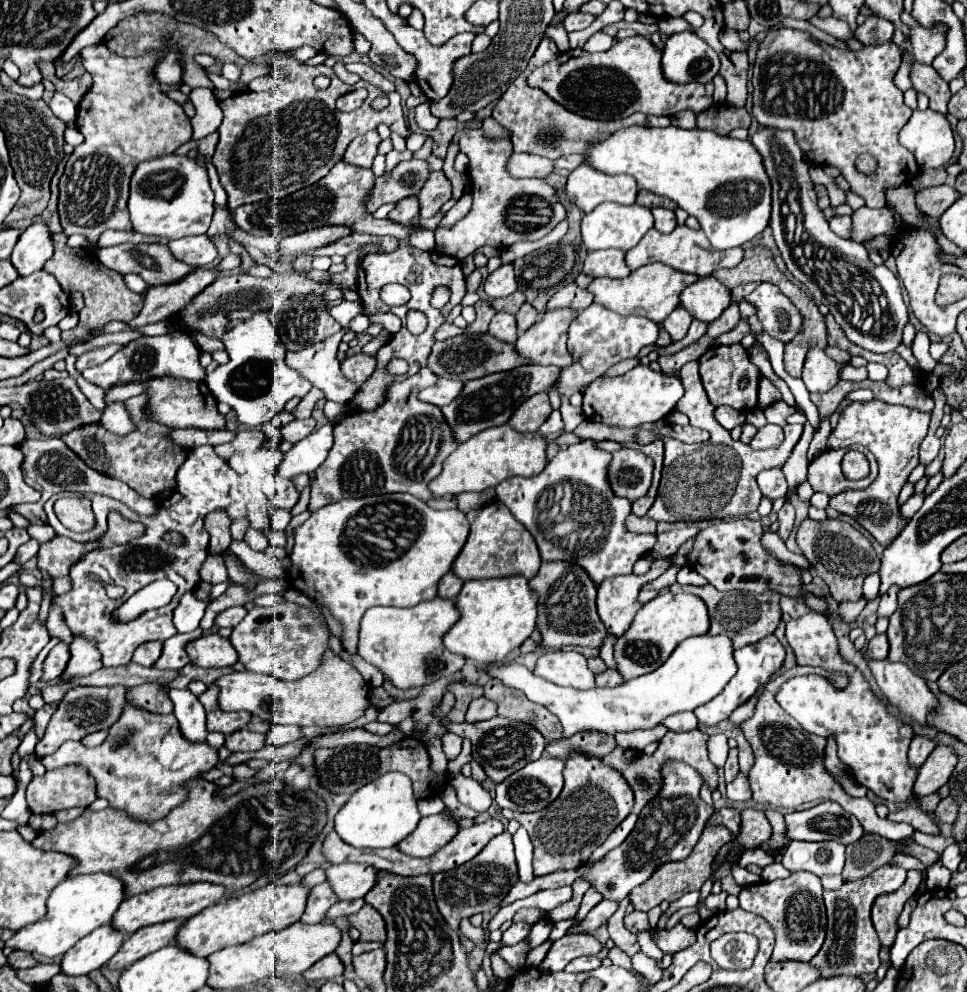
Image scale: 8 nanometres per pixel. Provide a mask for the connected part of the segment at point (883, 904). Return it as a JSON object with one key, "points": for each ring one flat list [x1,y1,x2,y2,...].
{"points":[[910,870,900,890,892,894,884,894,876,900,872,908,872,922,874,922,874,928,884,948,890,948,894,944,894,938,898,932,898,916,904,908,904,902,918,890,920,880,922,880,922,874,916,870]]}

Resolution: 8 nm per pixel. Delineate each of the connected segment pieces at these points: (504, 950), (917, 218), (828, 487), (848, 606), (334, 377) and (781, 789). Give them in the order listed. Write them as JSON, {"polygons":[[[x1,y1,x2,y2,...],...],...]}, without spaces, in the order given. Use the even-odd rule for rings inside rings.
{"polygons":[[[528,938,516,945,504,946,498,950,499,955,516,971,525,967,528,952]],[[906,183,895,189,888,189,886,192,887,203,889,207,898,212,903,224,905,222,908,226,924,227,925,222,915,203,916,191,912,187,906,186,911,186,911,184]],[[846,448,840,450,824,450,818,458,814,458,808,466,808,482,812,484,814,492,826,492,828,496,836,496,842,490,848,488,866,488,878,474,878,466,876,466,876,458,870,456,870,474,862,480,846,480,842,470,840,470,840,462,842,456,846,454]],[[862,596,860,600,856,600,856,602,842,602,840,604,840,618,844,618,846,622,852,622,862,610,864,610,864,606,866,606,866,598]],[[344,330,336,332,334,336,322,342,316,342,310,348,286,354,286,364,290,368,294,368,306,380,310,380,312,386,320,388,328,400,338,404,350,402,358,392,358,386,342,374,340,362,336,358,342,336]],[[794,666,790,670,784,670,782,674,774,676,768,680,764,686,758,704,754,708,754,714,740,724,746,740,752,746,754,752,754,766,750,768,750,786,752,786,752,800,758,806,772,806,772,808,784,808,784,810,794,810,806,802,812,800,834,800,838,802,846,812,854,814,862,828,872,834,880,834,888,840,904,840,914,834,914,828,910,824,898,824,892,820,882,820,876,814,875,805,864,796,864,798,852,798,848,796,840,784,834,782,830,774,826,774,826,768,822,764,822,754,826,740,822,736,804,732,798,722,794,722,792,716,788,716,774,700,776,688,784,680,790,680,792,676,804,676,804,674,815,674,827,678,837,689,844,689,848,684,848,677,844,673,829,672,823,668,812,668,812,666]]]}

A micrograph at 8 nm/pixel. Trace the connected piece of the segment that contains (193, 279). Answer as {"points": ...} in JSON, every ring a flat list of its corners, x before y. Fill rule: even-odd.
{"points":[[198,268,176,284,150,288,146,292,146,302,142,312,132,322,128,322,128,326,138,328,138,326,170,320,192,302,192,296,202,292,212,282,214,282,214,270]]}

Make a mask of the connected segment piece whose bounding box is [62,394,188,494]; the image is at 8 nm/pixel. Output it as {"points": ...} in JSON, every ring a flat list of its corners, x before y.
{"points":[[140,394,140,396,126,400,126,408,132,414,132,420,136,424,136,430,128,436,114,436,114,434,106,432,100,424,92,424,92,426,76,428,76,430,64,434,62,440,88,466,96,468,98,472,104,472,106,476,112,476,112,478,126,482,138,494,160,494,162,490,173,491,176,488,178,468,188,458,188,450,174,444,168,438,172,428,158,424,154,420,148,420,144,416,146,406,148,406,146,394]]}

